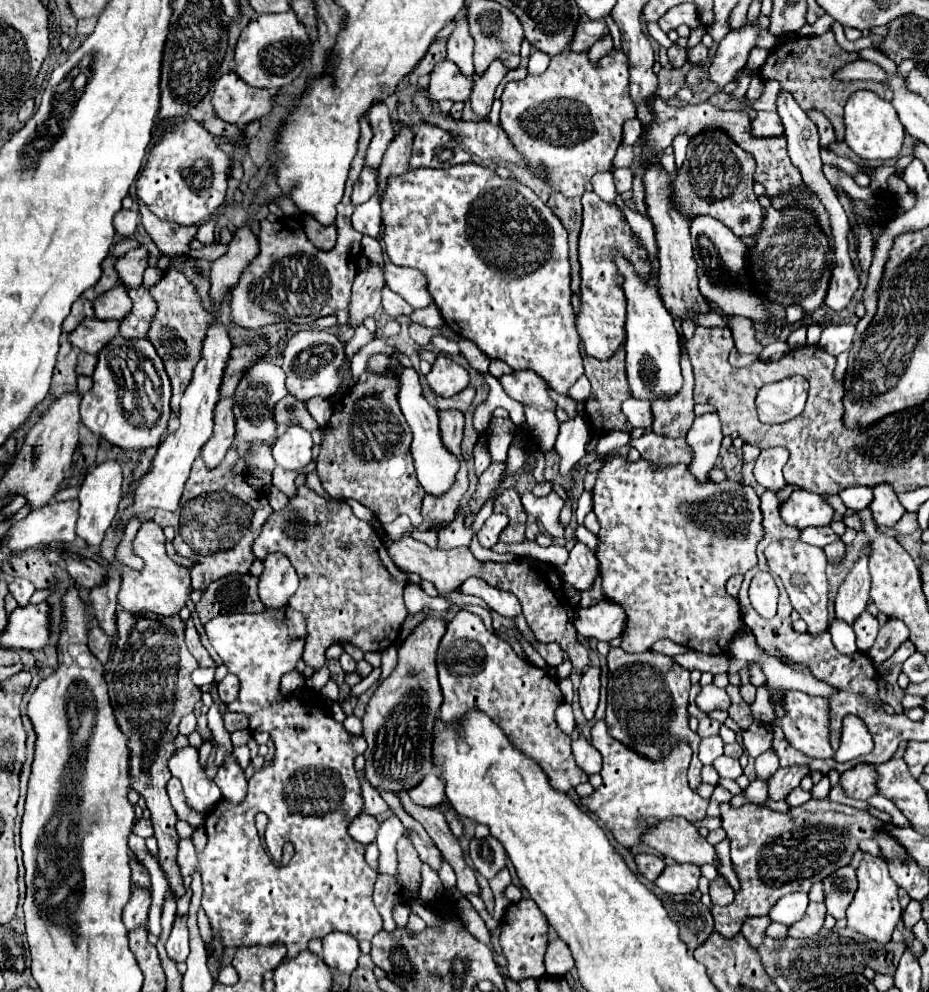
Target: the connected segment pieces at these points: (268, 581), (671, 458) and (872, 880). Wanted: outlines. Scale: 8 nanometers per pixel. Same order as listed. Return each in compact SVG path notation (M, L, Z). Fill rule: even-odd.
M271 552L265 558L265 570L259 578L259 598L267 608L283 608L297 590L297 572L289 558L281 552Z
M651 432L651 434L643 434L641 438L631 439L630 446L641 452L643 460L659 468L691 462L691 450L685 438L669 440L669 438L663 438Z
M869 852L863 854L863 860L857 868L857 880L859 888L855 892L853 902L847 908L847 926L861 932L869 940L877 940L881 944L891 940L891 932L895 930L897 922L901 920L901 906L897 900L899 886L891 880L887 864L881 858L871 856Z

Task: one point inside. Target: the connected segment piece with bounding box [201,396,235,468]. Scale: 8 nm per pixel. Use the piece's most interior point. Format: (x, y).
(223, 438)

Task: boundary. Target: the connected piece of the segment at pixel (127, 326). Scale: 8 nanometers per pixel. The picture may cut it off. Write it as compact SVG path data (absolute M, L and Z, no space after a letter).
M145 286L129 290L129 296L133 300L133 310L125 316L119 334L123 338L137 338L137 336L147 338L149 322L153 322L153 316L157 314L155 300L153 300L153 296L149 294L149 290Z

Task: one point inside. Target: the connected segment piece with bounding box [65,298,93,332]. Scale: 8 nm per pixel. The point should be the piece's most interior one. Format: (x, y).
(82, 309)

